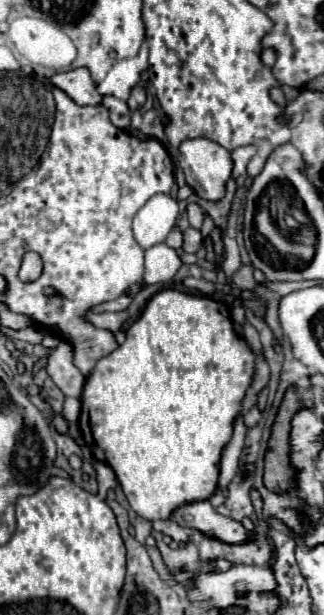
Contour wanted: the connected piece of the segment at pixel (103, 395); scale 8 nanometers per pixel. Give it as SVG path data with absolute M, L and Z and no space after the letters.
M162 290L162 292L154 294L150 298L150 302L146 304L146 308L142 310L140 318L128 328L126 342L122 346L118 346L112 354L98 360L98 364L94 366L90 376L86 378L86 384L84 384L84 390L82 390L82 396L80 396L82 412L80 412L78 424L80 424L84 440L86 440L88 448L92 450L92 454L100 462L106 462L116 472L116 480L122 486L122 492L124 492L130 508L138 516L142 516L144 520L150 520L150 522L168 520L176 508L192 504L192 502L208 500L214 494L214 490L217 490L218 486L222 450L232 438L234 420L240 414L242 398L244 398L248 386L252 384L254 364L256 364L256 354L252 352L250 344L236 334L234 322L232 322L232 316L230 316L230 308L224 302L180 290Z

